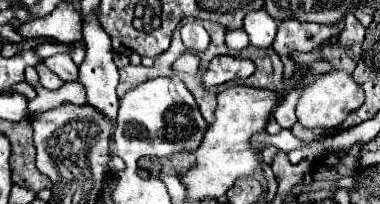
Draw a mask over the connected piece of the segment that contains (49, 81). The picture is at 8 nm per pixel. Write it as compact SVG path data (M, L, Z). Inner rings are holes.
M37 67L37 71L39 71L39 79L41 79L41 85L45 87L45 89L59 89L61 85L63 85L63 81L53 73L53 71L49 71L47 67Z

